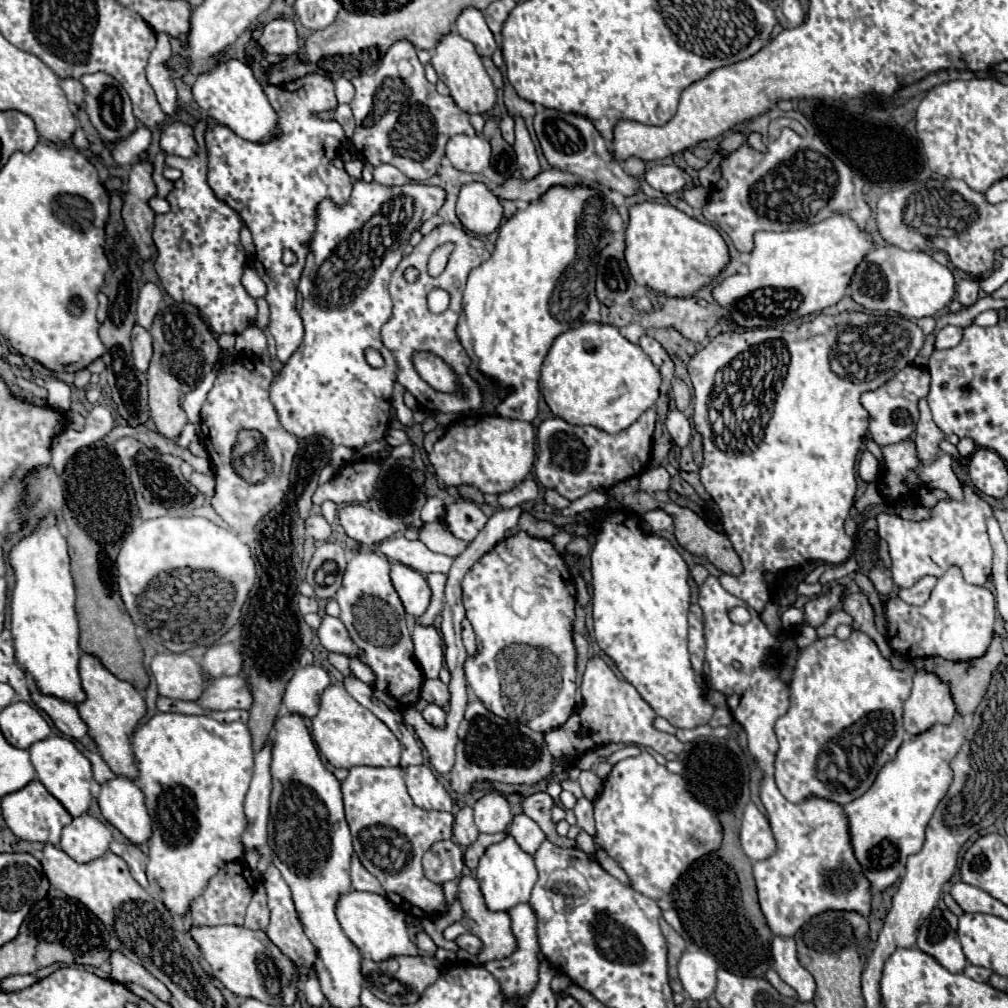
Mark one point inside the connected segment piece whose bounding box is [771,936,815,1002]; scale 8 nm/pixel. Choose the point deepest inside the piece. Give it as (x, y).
(785, 963)

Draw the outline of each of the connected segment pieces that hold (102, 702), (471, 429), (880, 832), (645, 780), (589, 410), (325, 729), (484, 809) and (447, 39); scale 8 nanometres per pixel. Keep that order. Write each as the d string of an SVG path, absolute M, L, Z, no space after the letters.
M81 654L79 676L81 676L85 700L77 702L75 708L81 720L87 724L87 732L91 740L97 744L97 752L117 776L127 776L135 780L137 768L133 764L133 754L131 754L131 734L137 722L141 720L141 716L145 714L145 700L141 692L135 690L129 682L123 682L117 676L113 676L103 666L103 662L91 654Z
M475 416L463 418L447 428L435 442L429 462L435 468L437 484L441 490L451 486L475 486L483 494L501 494L517 488L531 472L535 460L535 432L529 422L501 418L501 416Z
M955 714L953 722L949 726L933 726L931 730L927 730L915 738L907 738L901 744L895 760L887 762L881 768L873 786L861 798L849 802L843 808L843 812L847 814L847 820L849 820L849 836L851 836L851 846L855 850L855 858L861 864L863 876L869 880L871 890L883 892L891 884L895 884L899 880L899 876L903 876L907 856L921 850L921 846L925 842L927 822L931 820L931 814L935 812L941 798L947 794L947 788L953 780L949 762L959 752L961 744L963 744L963 718L959 714Z
M643 750L635 758L621 760L613 766L613 772L603 782L603 790L593 800L593 808L595 808L595 828L597 828L595 844L599 848L605 848L607 854L613 860L617 860L617 864L629 876L633 890L653 900L659 900L665 894L669 894L671 886L689 868L689 864L717 850L723 838L717 812L698 802L687 792L683 776L667 772L667 768L657 764L647 750Z
M587 322L559 334L545 356L539 379L540 393L555 416L569 424L595 426L609 434L629 428L647 408L651 408L659 398L659 386L659 370L653 366L651 358L641 350L641 346L623 338L615 326L601 322Z
M331 684L321 696L321 708L315 718L311 718L311 736L317 744L319 752L335 766L335 768L353 768L353 766L397 766L401 756L401 746L395 734L367 708L363 708L341 684Z
M493 790L491 794L485 794L473 806L473 812L475 812L475 826L483 834L503 832L511 822L511 810L509 810L507 798L501 796L501 792L497 790Z
M449 32L439 40L439 44L433 50L431 64L433 64L439 80L445 82L447 88L451 90L451 98L457 102L457 106L461 110L465 110L469 114L485 114L495 106L497 92L481 64L481 56L477 54L475 46L469 40L465 40L459 32Z

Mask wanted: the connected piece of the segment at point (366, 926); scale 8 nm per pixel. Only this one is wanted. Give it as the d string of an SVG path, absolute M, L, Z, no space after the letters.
M351 890L343 894L337 902L337 920L347 934L347 938L359 948L359 952L365 958L371 958L375 962L387 960L391 956L399 954L419 954L417 946L411 942L407 934L407 924L405 924L405 914L395 910L393 904L383 898L381 894L371 894L371 892L359 892Z

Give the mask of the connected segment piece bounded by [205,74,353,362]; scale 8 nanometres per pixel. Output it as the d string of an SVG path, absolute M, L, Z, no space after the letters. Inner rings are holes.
M309 74L283 86L265 86L265 94L277 112L275 136L269 142L255 144L239 138L227 126L211 126L205 134L209 156L207 182L217 198L225 200L253 234L253 268L267 284L265 300L271 308L269 332L277 342L277 358L287 362L303 340L303 324L295 300L309 244L315 234L319 202L331 200L335 206L345 206L353 184L347 172L337 170L331 164L345 138L341 124L335 120L313 118L315 112L337 108L333 82L325 76ZM285 248L291 248L297 254L295 266L283 266L281 252Z

